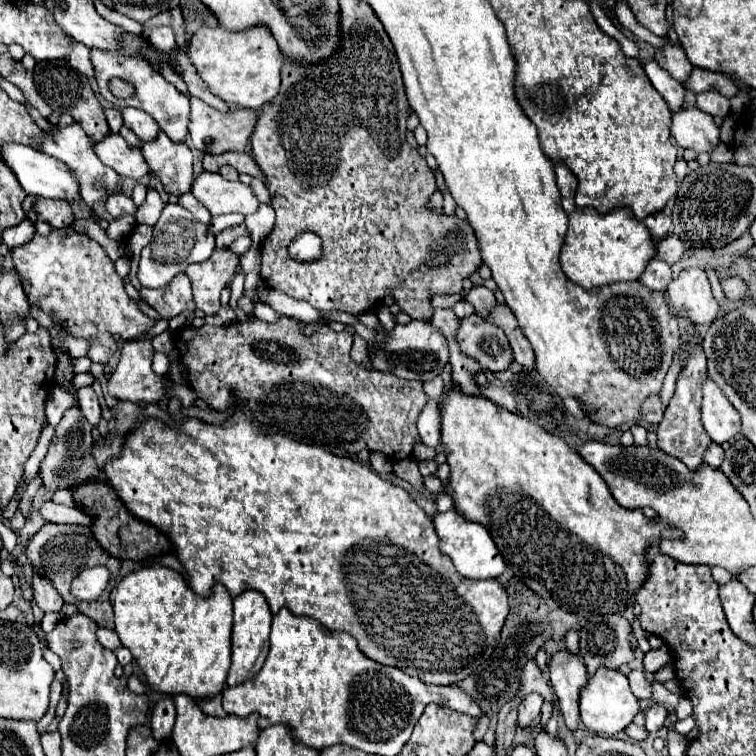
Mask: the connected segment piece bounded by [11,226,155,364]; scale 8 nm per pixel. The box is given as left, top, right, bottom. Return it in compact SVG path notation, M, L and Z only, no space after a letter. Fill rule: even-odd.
M69 226L59 230L51 228L47 236L35 234L29 244L15 246L11 256L31 306L41 308L58 322L66 322L72 337L90 340L87 356L93 363L105 364L111 358L115 352L115 336L133 340L149 332L155 324L125 294L123 278L115 272L113 260L87 234L73 232Z

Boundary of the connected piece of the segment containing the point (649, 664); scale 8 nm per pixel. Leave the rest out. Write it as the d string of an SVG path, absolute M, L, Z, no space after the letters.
M662 645L657 650L650 650L644 656L644 666L646 671L655 673L659 668L672 660L672 652L669 646Z

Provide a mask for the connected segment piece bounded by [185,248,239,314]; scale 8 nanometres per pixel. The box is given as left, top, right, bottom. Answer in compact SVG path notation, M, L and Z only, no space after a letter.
M219 250L211 254L205 262L197 262L185 270L193 284L193 296L195 304L205 314L215 314L221 304L219 296L221 290L233 280L235 272L239 268L239 256L231 250Z

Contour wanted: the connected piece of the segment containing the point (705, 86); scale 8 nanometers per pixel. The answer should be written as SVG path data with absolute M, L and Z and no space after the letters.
M693 68L691 72L691 78L687 80L685 84L687 90L699 94L699 92L707 92L707 90L715 90L727 98L733 98L739 90L737 86L721 72L709 72L709 70L703 70L703 68Z

